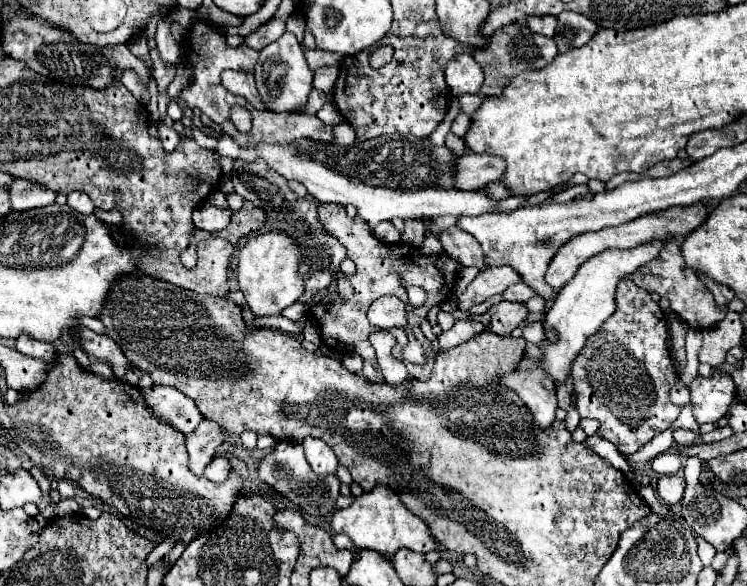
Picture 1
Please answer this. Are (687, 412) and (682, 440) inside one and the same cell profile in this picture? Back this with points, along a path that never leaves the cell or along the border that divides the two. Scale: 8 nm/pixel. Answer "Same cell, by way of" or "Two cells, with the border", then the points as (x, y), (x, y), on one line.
Two cells, with the border (672, 433), (677, 428), (688, 428), (689, 430), (693, 430), (695, 434), (698, 434)

